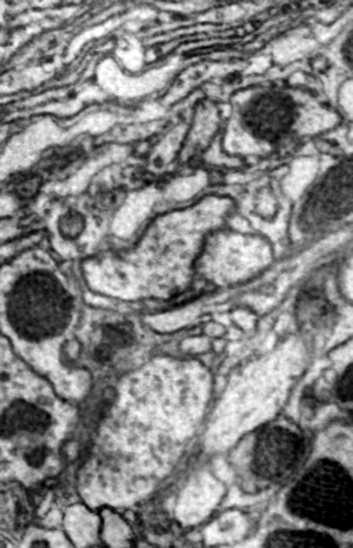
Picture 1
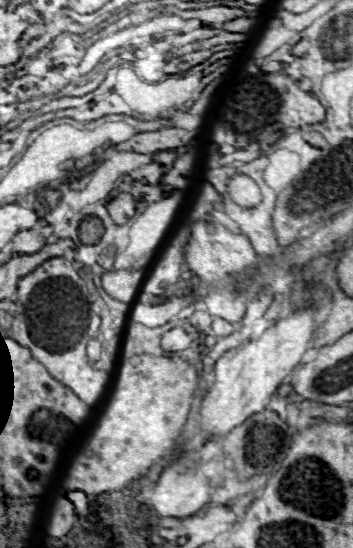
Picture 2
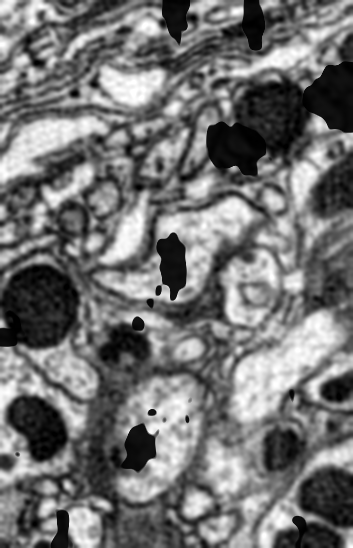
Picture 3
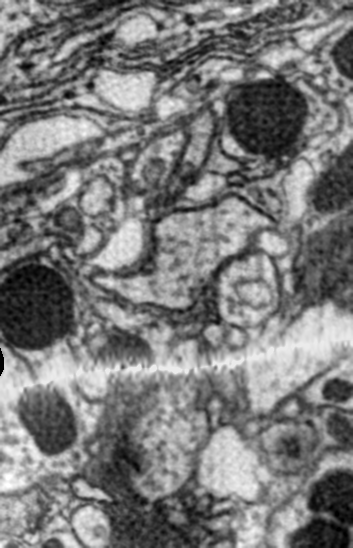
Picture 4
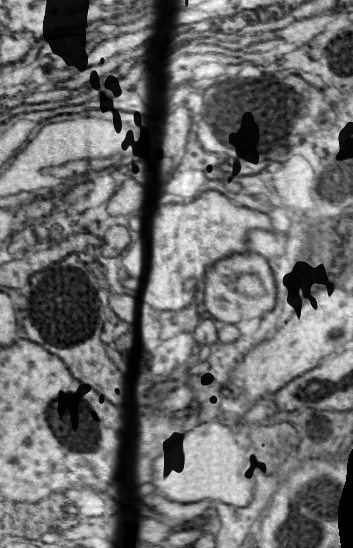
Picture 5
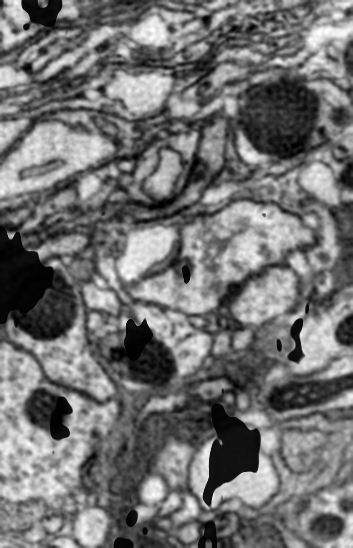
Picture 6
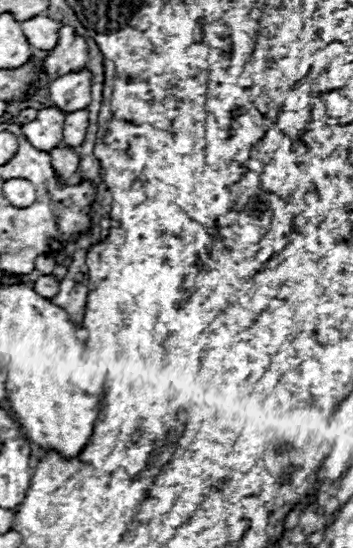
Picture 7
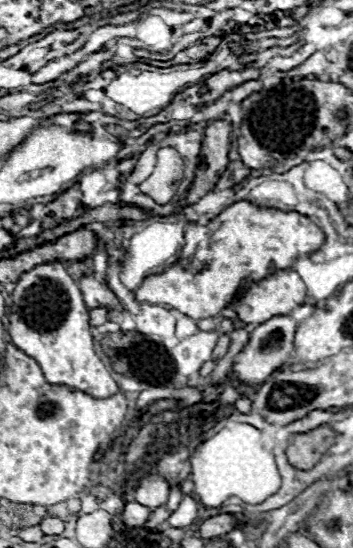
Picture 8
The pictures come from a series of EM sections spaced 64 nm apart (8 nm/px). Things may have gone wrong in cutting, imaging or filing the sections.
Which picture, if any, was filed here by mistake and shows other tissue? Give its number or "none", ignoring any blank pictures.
7

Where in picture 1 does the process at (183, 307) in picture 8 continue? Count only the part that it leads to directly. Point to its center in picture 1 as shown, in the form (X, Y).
(162, 266)

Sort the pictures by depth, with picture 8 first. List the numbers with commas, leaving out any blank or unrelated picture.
8, 6, 5, 4, 3, 2, 1

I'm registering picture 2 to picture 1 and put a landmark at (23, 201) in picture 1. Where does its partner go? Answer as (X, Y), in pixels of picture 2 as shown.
(43, 210)

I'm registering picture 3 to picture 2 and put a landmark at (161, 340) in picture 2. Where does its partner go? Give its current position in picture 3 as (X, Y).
(175, 346)

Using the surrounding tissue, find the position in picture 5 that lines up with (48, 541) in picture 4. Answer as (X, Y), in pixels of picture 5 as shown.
(71, 545)

